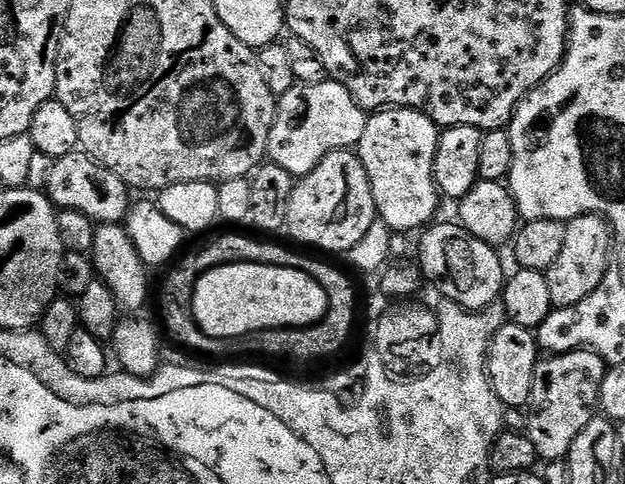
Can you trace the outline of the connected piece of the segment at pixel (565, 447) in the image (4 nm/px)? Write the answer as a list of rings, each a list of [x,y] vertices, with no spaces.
[[[589,348],[559,352],[539,359],[530,402],[524,409],[524,435],[531,440],[539,461],[562,462],[569,457],[576,434],[580,434],[580,430],[584,430],[599,411],[598,399],[607,371],[606,361]]]

